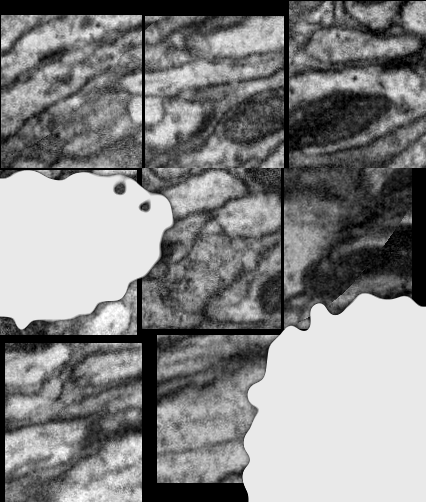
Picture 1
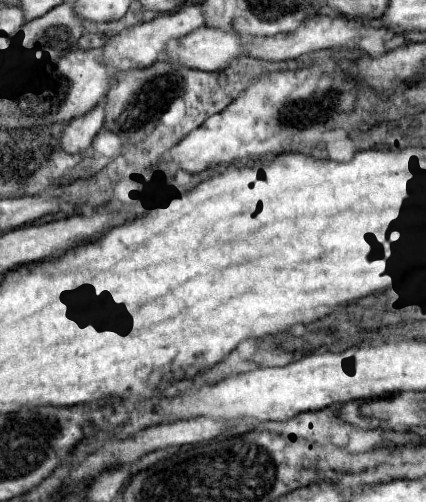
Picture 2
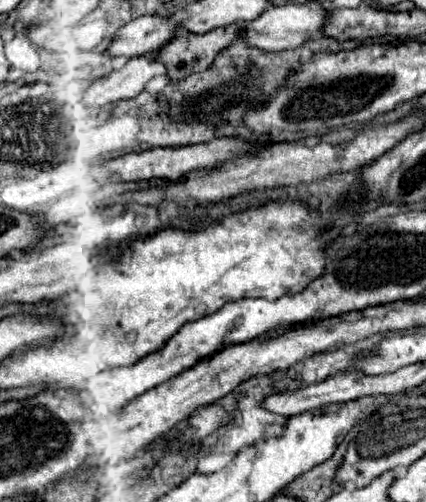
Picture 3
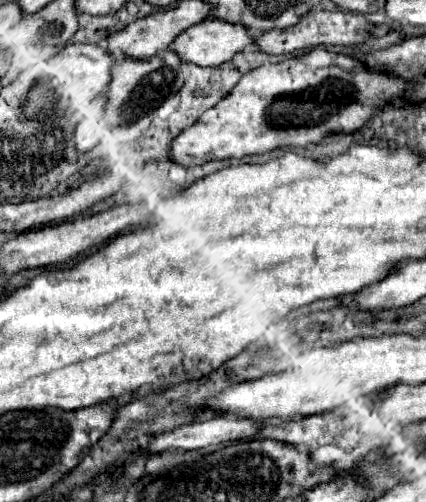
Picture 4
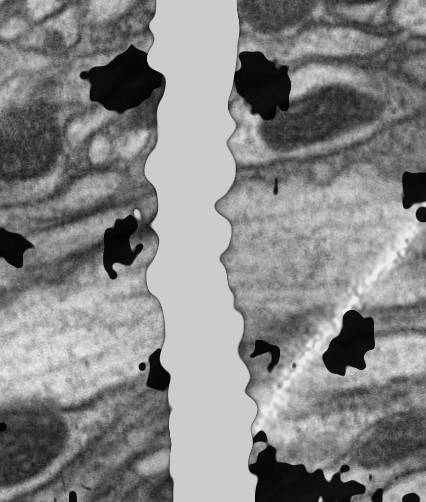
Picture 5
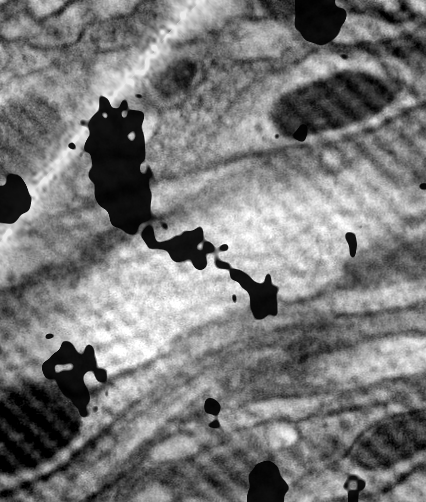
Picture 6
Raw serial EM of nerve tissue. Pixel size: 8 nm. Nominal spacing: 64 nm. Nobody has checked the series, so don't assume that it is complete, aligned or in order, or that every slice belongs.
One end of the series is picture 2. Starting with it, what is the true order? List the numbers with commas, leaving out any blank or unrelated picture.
2, 4, 5, 6, 1, 3

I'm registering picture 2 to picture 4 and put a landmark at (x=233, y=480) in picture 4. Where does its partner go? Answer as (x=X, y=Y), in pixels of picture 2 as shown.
(x=228, y=475)

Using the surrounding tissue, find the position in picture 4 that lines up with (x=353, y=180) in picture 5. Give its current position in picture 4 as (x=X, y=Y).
(x=354, y=168)

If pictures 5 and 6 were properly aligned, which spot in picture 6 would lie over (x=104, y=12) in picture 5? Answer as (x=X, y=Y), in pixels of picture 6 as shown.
(x=105, y=11)

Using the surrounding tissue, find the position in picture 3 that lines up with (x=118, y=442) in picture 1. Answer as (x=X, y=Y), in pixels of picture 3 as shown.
(x=123, y=245)

